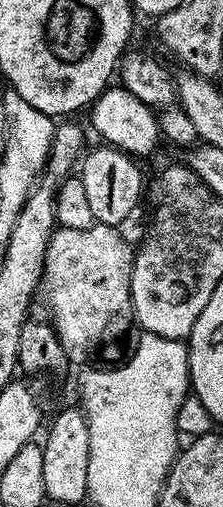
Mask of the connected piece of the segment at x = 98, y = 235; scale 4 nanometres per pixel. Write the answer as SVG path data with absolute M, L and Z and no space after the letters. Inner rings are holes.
M96 223L89 229L59 227L51 234L51 240L47 243L41 272L41 291L43 287L43 299L47 302L46 314L55 329L55 336L61 343L68 364L85 362L102 343L125 334L127 326L132 326L131 270L135 252L132 244L123 240L121 232L119 227L110 227L104 223Z

